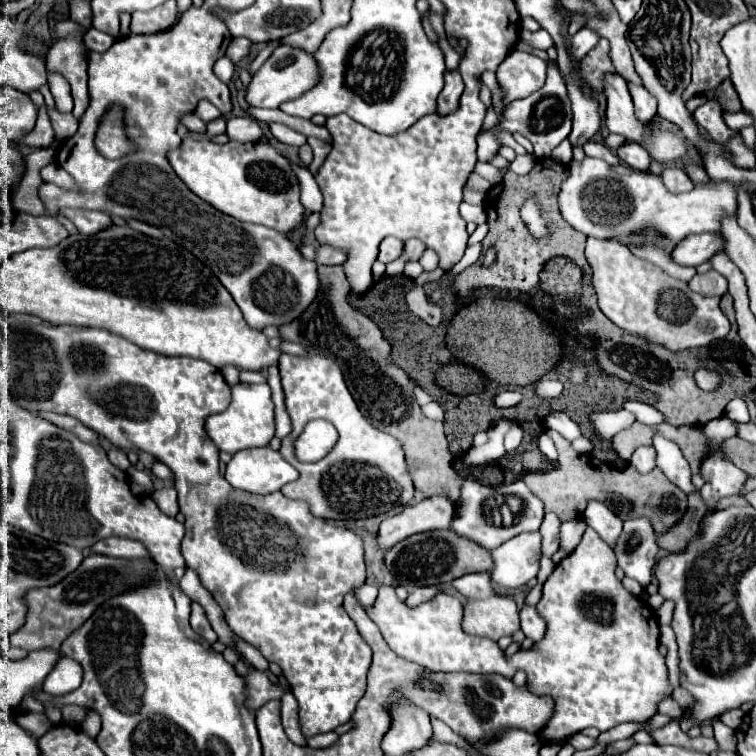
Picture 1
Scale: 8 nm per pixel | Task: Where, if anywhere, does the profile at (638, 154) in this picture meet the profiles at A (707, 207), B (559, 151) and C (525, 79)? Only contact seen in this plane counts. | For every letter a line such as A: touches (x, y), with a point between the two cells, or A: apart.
A: touches (634, 169)
B: apart
C: apart

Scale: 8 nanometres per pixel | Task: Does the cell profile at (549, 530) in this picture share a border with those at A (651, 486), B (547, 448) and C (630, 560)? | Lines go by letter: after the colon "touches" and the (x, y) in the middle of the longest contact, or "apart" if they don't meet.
A: touches (555, 514)
B: apart
C: apart

